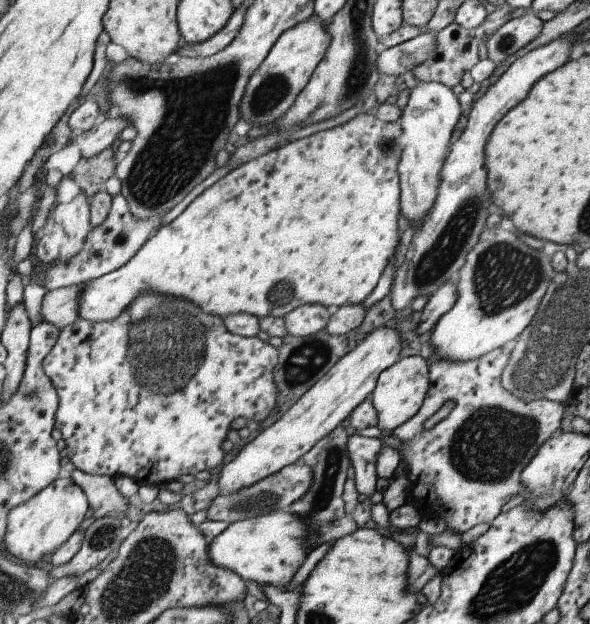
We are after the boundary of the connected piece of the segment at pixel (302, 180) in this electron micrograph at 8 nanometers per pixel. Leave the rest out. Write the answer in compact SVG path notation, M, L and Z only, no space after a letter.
M359 113L345 124L315 132L311 136L305 136L301 140L287 142L284 146L271 150L260 158L252 159L234 170L227 172L223 178L219 178L215 184L211 184L204 192L201 192L175 220L161 226L153 236L135 252L135 255L123 264L118 270L98 277L85 283L76 299L77 317L88 322L111 321L144 291L171 295L196 305L202 312L213 314L215 317L227 317L227 314L235 312L246 313L255 316L258 320L264 317L283 317L292 312L297 306L320 305L329 310L346 305L361 305L363 300L371 294L377 285L387 262L395 252L399 240L397 226L397 213L399 209L399 186L397 164L402 150L402 133L398 122L382 122L371 114Z

